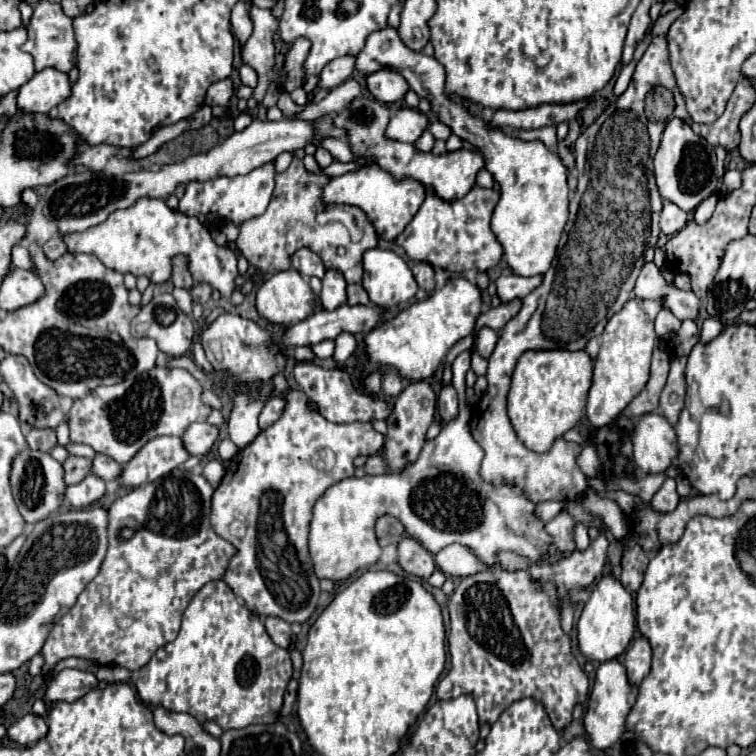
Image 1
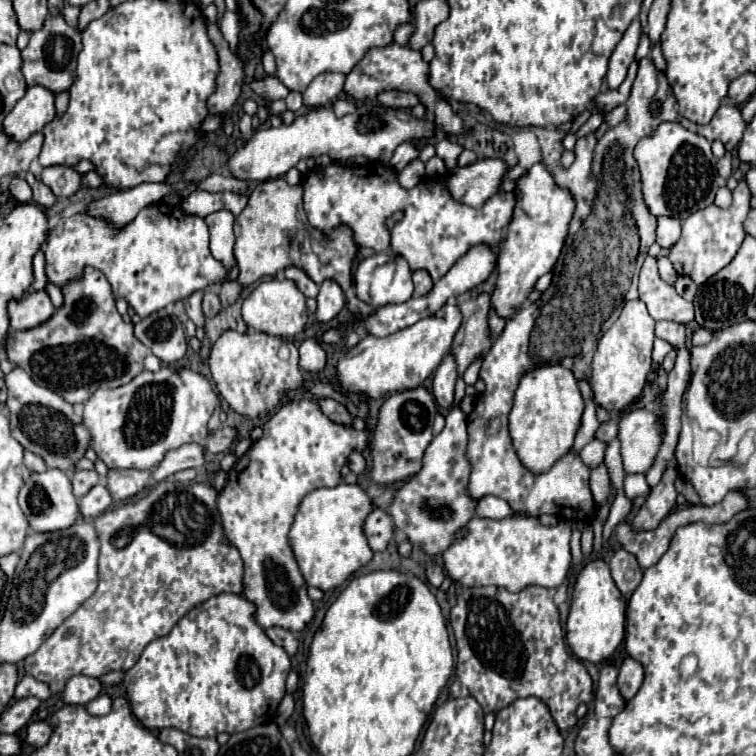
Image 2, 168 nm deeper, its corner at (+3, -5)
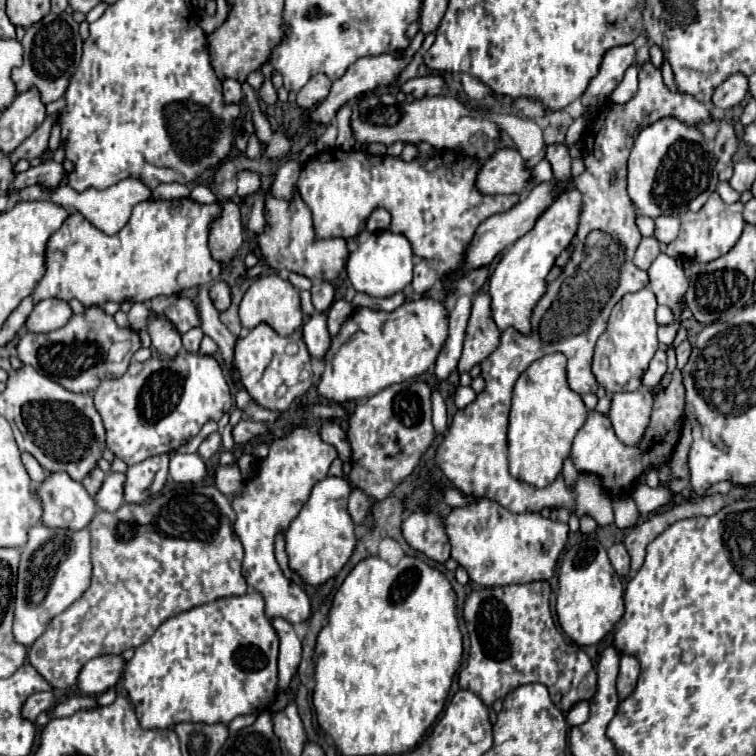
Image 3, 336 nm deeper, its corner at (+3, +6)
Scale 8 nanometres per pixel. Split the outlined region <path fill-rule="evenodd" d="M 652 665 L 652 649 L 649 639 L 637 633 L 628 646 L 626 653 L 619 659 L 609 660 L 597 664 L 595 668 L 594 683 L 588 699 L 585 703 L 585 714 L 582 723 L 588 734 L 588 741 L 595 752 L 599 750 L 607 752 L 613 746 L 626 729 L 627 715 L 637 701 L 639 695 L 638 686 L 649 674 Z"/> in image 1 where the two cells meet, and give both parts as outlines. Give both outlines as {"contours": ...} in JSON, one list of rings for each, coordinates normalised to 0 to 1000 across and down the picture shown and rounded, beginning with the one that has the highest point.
{"contours":[[[[843,837],[823,869],[832,902],[847,907],[862,880],[862,858],[858,845]]],[[[819,872],[790,878],[784,894],[786,903],[780,917],[778,917],[770,956],[774,959],[780,985],[787,995],[794,996],[792,992],[803,995],[807,987],[811,987],[821,976],[828,964],[829,946],[835,943],[835,937],[843,927],[845,914],[844,907],[832,902],[825,877]]]]}

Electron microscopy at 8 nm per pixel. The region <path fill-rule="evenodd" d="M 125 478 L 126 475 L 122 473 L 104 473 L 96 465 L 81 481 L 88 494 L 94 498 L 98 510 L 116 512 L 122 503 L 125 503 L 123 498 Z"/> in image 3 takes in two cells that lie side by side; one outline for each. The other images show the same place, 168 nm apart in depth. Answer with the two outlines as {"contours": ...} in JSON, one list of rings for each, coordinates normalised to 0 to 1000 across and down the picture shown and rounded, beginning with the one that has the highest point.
{"contours":[[[[127,615],[126,619],[120,624],[116,624],[115,630],[107,635],[111,646],[114,646],[119,656],[123,657],[130,652],[130,647],[135,643],[140,630],[142,626],[138,626],[138,623]]],[[[142,626],[135,643],[130,647],[130,652],[123,656],[130,675],[153,677],[161,669],[161,665],[165,665],[163,659],[165,632],[167,628],[161,626]]]]}

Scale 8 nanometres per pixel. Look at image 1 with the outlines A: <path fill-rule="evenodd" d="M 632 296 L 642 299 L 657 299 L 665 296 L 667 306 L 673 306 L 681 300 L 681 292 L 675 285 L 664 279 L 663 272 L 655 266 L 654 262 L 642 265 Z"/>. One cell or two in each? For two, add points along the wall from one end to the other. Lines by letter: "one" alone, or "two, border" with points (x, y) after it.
A: one

